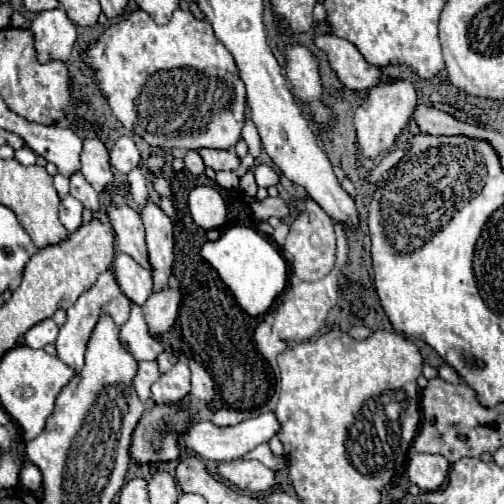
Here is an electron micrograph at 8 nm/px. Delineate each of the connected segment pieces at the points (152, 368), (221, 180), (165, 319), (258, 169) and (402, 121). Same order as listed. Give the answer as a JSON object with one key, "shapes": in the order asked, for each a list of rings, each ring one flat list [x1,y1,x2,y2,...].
{"shapes":[[[138,362,138,372,134,376,134,390,140,398,140,402,148,402,150,398,150,386,160,378,158,364,156,362]],[[218,172,216,174,216,182,220,188,226,188,226,190,232,190,232,188,238,188,238,174,236,172]],[[170,286,166,290,158,290,158,294,152,294,148,298,142,310,144,310,146,324,152,336,164,334,172,328,172,324,178,318,180,302,182,302,180,288,170,288]],[[258,164,252,170,256,176,256,184,262,188,270,188,270,186,276,186,280,182,280,174,268,164]],[[396,78,392,82,380,82,378,86,370,88,368,98,354,112,354,126,358,132,360,152,370,160,376,160,378,156,386,154,392,148,392,144,396,142,398,134,406,128,414,106,416,106,416,88,408,78]]]}

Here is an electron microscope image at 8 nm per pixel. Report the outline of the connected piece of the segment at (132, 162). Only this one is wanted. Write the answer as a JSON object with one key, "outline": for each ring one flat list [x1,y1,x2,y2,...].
{"outline":[[122,136,116,140,114,148,110,150,110,166,122,174,128,174,132,168,140,164,140,152,130,136]]}

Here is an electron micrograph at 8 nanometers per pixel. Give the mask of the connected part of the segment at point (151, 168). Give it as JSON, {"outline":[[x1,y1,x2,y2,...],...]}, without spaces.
{"outline":[[152,154,152,156,146,160,146,170,148,170,150,174,160,174,162,168,164,168,164,164,166,164,166,158,164,158,162,154]]}

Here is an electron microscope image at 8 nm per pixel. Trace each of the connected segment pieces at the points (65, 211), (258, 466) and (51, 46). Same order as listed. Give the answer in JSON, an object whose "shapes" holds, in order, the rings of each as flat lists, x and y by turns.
{"shapes":[[[66,196,60,202,60,222,68,232,74,232,82,224,82,208,84,206,72,196]],[[234,460,234,462,222,462,218,466,218,472,222,478,230,480,238,488,250,494,268,492,276,484,274,470,266,468,258,460]],[[62,8,46,10,32,20,30,30,36,38,36,52,40,62,68,60,76,42,76,26]]]}

